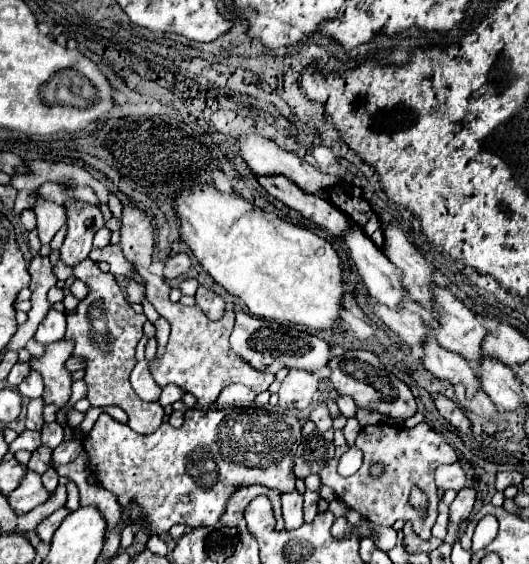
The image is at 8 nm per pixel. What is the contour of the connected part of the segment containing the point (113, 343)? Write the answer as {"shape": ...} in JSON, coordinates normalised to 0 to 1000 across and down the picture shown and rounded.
{"shape":[[[155,463],[140,477],[140,491],[166,505],[166,523],[147,537],[140,555],[129,566],[125,601],[140,605],[140,633],[159,640],[159,676],[166,679],[166,707],[174,722],[208,722],[219,718],[242,732],[242,754],[268,771],[291,768],[306,754],[310,725],[302,715],[276,715],[246,686],[246,658],[257,647],[257,612],[272,598],[276,562],[253,555],[238,523],[223,509],[212,484],[193,484],[178,463]]]}

